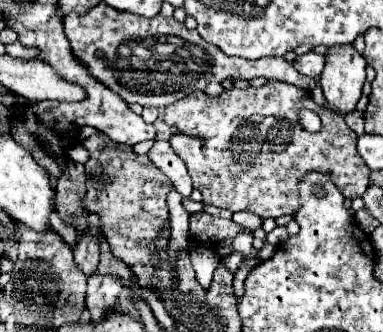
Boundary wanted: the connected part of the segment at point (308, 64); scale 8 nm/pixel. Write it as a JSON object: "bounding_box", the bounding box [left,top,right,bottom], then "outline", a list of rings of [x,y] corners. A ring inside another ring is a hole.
{"bounding_box":[294,53,326,77],"outline":[[[306,53],[306,55],[302,55],[302,57],[294,63],[294,67],[296,67],[298,73],[302,73],[302,75],[318,77],[318,75],[322,73],[322,69],[324,69],[324,63],[326,63],[324,55],[318,55],[318,53]]]}

